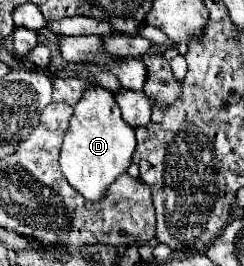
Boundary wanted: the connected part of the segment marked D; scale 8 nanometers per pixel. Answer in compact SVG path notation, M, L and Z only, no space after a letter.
M100 85L86 87L70 117L70 127L60 153L62 173L66 175L68 183L88 201L98 201L110 183L130 167L134 147L134 129L122 121L114 95Z

